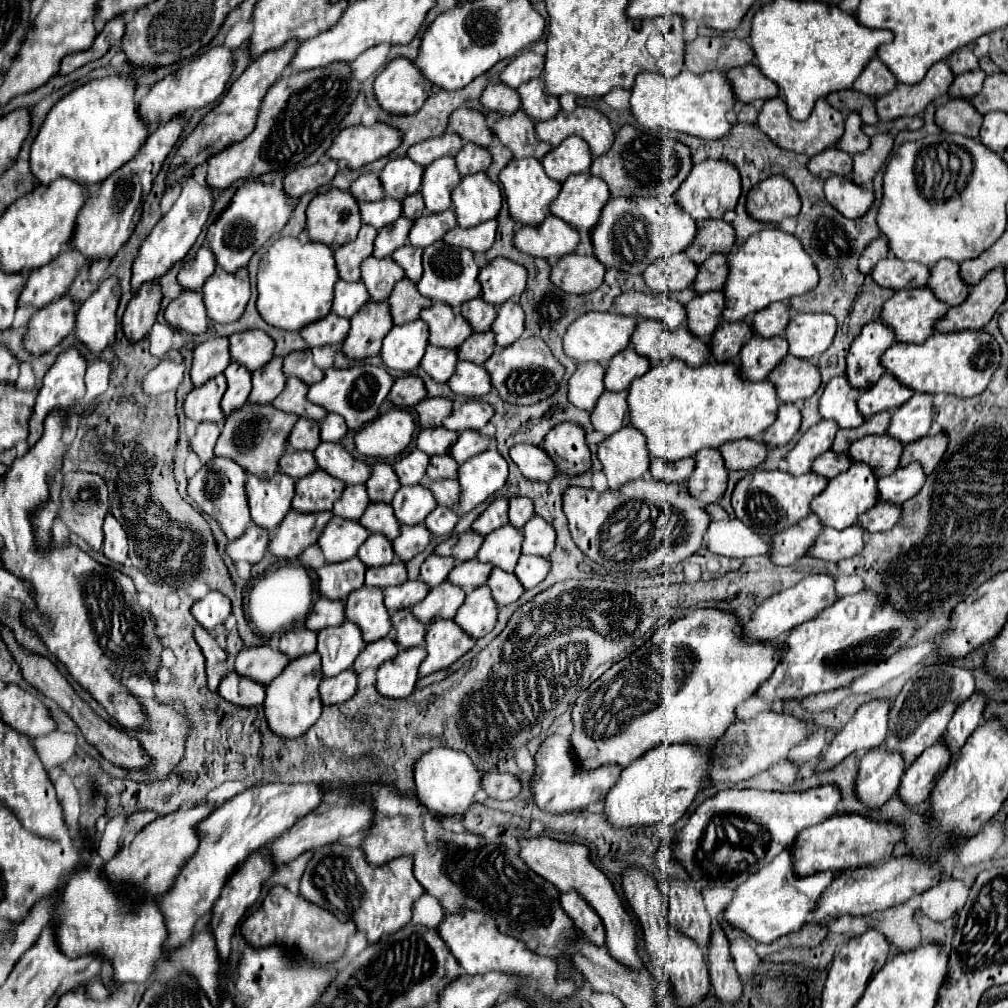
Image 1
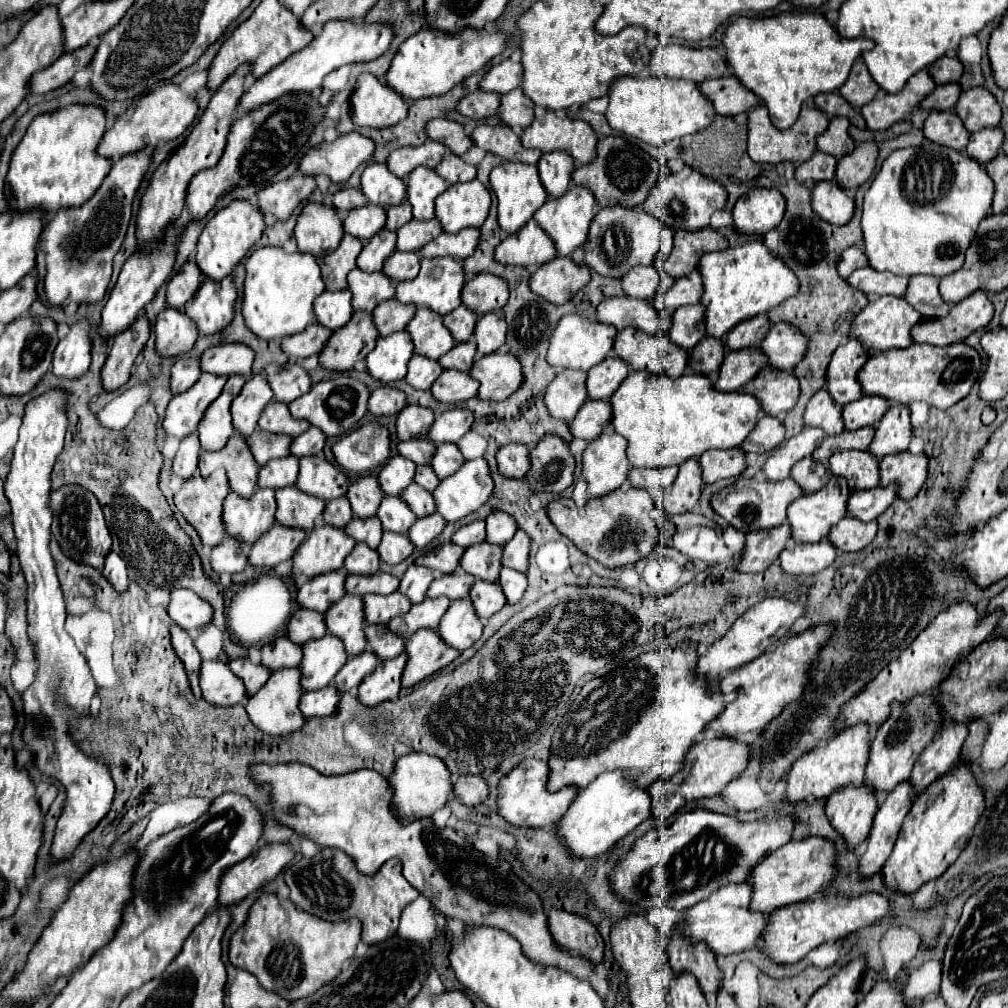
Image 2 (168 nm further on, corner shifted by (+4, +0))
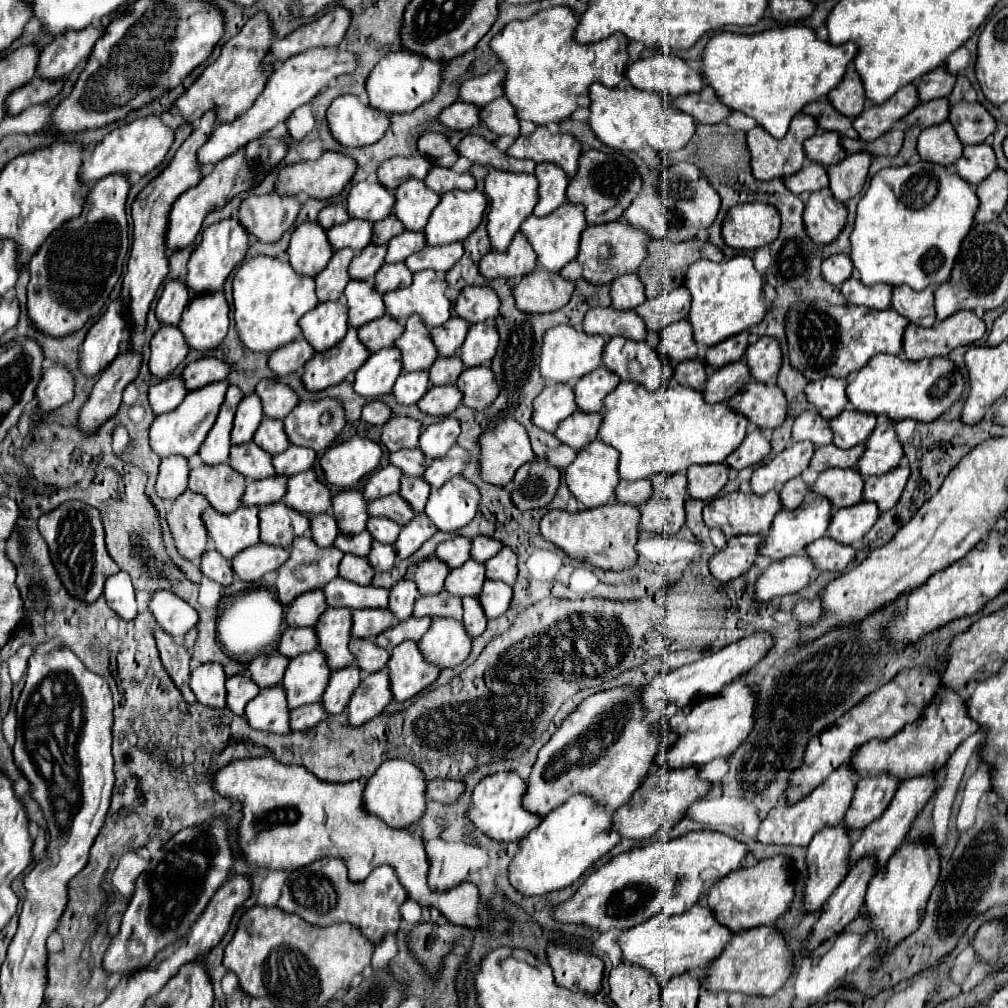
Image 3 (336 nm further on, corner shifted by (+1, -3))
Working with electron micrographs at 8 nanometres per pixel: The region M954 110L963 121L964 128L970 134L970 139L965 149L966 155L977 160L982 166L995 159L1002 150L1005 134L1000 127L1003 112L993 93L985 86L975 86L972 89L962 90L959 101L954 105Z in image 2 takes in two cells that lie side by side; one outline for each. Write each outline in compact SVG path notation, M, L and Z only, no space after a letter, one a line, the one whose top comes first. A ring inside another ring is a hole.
M985 86L962 90L954 110L968 133L1000 126L1003 112L993 93Z
M1000 126L983 128L975 133L970 133L970 139L965 149L966 155L985 166L999 155L1004 139L1005 134Z

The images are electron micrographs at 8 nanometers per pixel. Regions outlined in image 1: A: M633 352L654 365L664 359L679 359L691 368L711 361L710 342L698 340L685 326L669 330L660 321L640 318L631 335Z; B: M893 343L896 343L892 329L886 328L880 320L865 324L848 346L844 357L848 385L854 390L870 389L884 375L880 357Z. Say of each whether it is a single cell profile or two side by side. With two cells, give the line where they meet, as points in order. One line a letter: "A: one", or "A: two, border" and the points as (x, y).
A: one
B: one

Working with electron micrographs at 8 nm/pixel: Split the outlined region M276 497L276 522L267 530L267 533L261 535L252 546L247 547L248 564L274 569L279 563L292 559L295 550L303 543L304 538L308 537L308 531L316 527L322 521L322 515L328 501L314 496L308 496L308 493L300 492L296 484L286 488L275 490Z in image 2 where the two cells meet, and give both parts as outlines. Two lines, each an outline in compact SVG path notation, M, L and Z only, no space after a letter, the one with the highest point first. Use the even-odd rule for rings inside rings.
M296 484L275 490L276 523L284 528L304 529L310 531L322 521L322 515L328 501L308 493L300 492Z
M274 523L252 546L247 547L248 564L274 569L279 563L292 559L295 550L308 537L308 532L298 528L284 528Z

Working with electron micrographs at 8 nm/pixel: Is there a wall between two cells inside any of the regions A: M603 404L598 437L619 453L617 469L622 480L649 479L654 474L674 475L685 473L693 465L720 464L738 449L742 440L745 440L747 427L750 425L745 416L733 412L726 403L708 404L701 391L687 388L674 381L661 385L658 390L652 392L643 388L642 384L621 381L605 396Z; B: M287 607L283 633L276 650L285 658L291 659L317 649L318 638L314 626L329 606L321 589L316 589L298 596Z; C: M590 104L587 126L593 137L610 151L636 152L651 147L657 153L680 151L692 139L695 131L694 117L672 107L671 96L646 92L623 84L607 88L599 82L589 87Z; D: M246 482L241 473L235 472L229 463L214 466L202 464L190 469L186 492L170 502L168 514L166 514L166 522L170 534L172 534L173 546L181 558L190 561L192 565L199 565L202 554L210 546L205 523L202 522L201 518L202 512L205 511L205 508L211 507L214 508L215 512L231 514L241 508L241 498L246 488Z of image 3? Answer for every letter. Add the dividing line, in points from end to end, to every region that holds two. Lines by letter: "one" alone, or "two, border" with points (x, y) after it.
A: one
B: two, border (284, 626), (299, 627), (313, 627)
C: one
D: two, border (186, 489), (200, 493), (209, 506)

